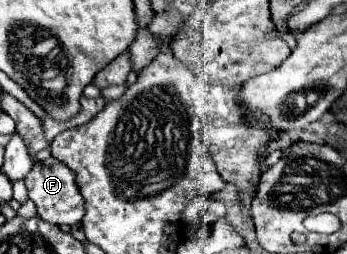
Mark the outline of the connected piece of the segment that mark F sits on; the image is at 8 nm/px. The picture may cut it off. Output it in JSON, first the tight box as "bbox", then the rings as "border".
{"bbox":[24,158,84,226],"border":[[[48,158],[44,162],[36,162],[32,172],[26,176],[24,180],[26,188],[28,188],[28,196],[30,200],[36,204],[38,208],[38,216],[50,224],[56,224],[56,226],[62,226],[62,224],[68,224],[68,226],[74,226],[82,220],[84,216],[84,198],[78,190],[78,184],[74,182],[74,172],[58,162],[56,158]]]}

